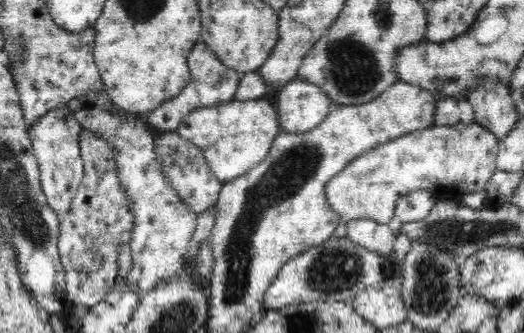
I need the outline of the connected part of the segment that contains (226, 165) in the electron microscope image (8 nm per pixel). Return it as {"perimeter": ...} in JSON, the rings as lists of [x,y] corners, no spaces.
{"perimeter":[[[266,98],[233,99],[207,108],[192,110],[176,130],[185,141],[200,148],[212,175],[221,183],[243,176],[268,158],[272,142],[282,132],[278,114]]]}

